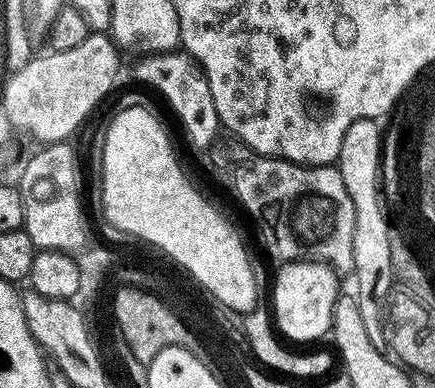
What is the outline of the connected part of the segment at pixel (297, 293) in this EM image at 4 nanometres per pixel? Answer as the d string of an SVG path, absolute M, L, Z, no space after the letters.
M294 260L281 263L279 268L276 285L272 288L271 308L279 335L289 341L320 340L327 332L329 335L338 303L336 291L340 288L337 273L319 260Z

